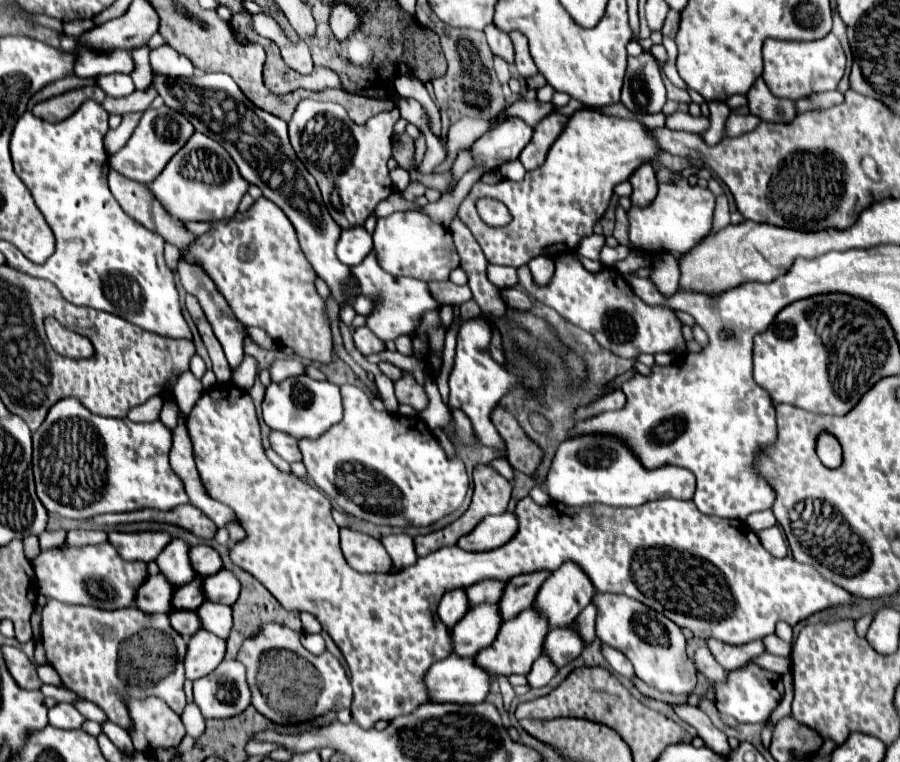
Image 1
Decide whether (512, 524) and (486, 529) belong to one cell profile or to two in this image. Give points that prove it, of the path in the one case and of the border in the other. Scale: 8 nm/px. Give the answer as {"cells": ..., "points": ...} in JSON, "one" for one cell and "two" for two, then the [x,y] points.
{"cells":"one","points":[[499,524]]}

